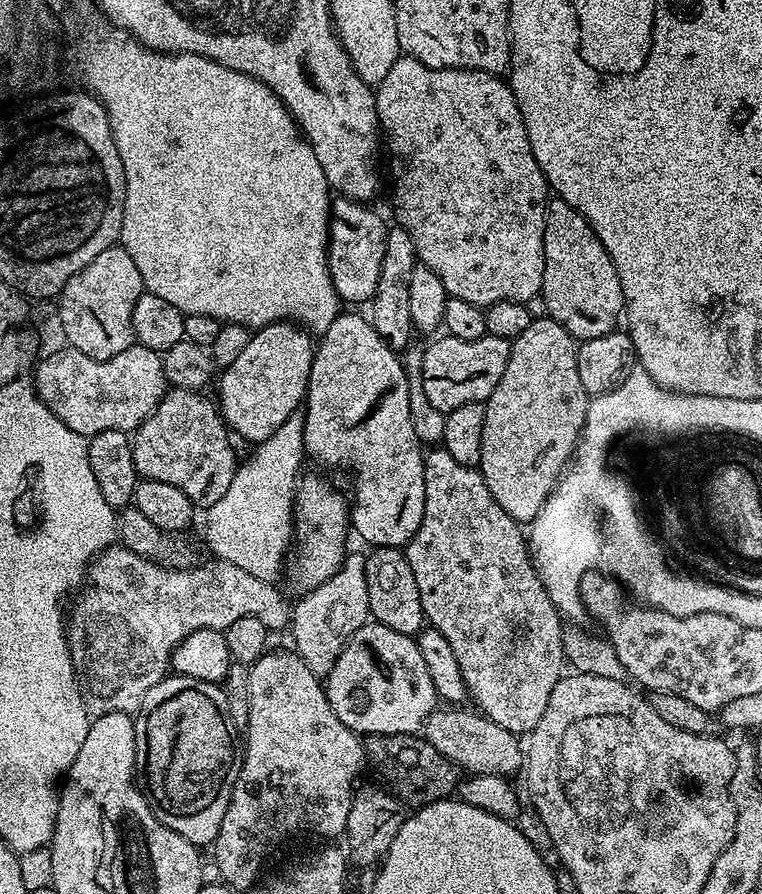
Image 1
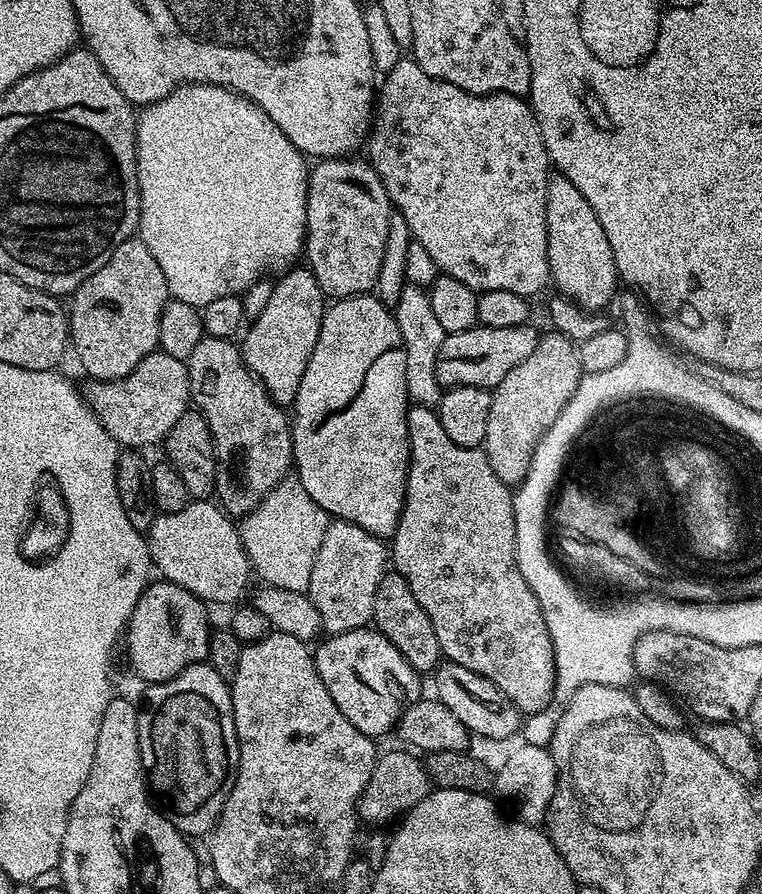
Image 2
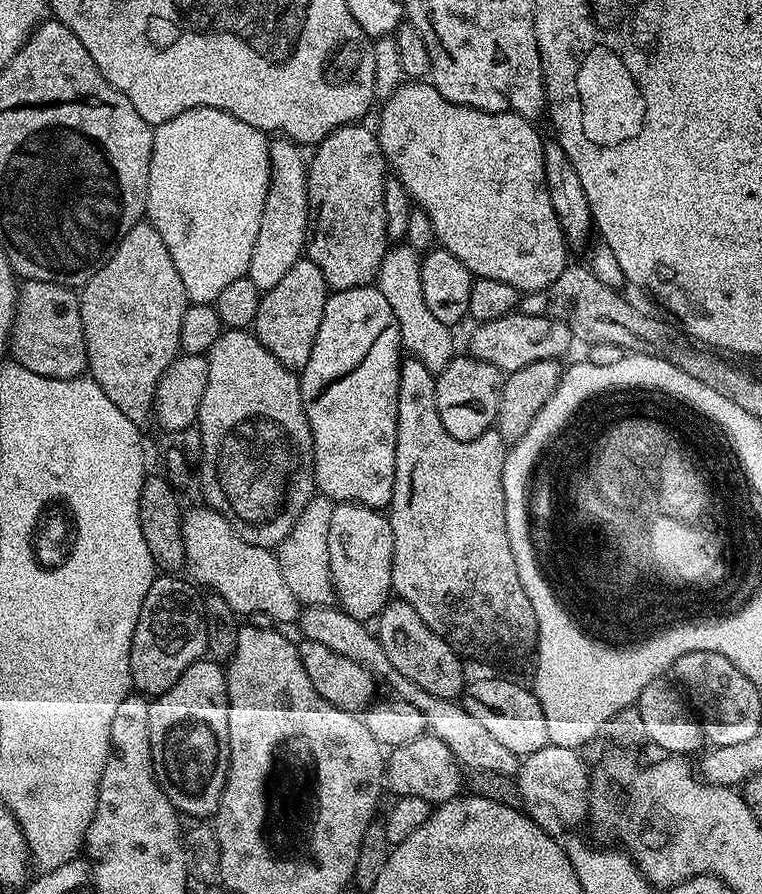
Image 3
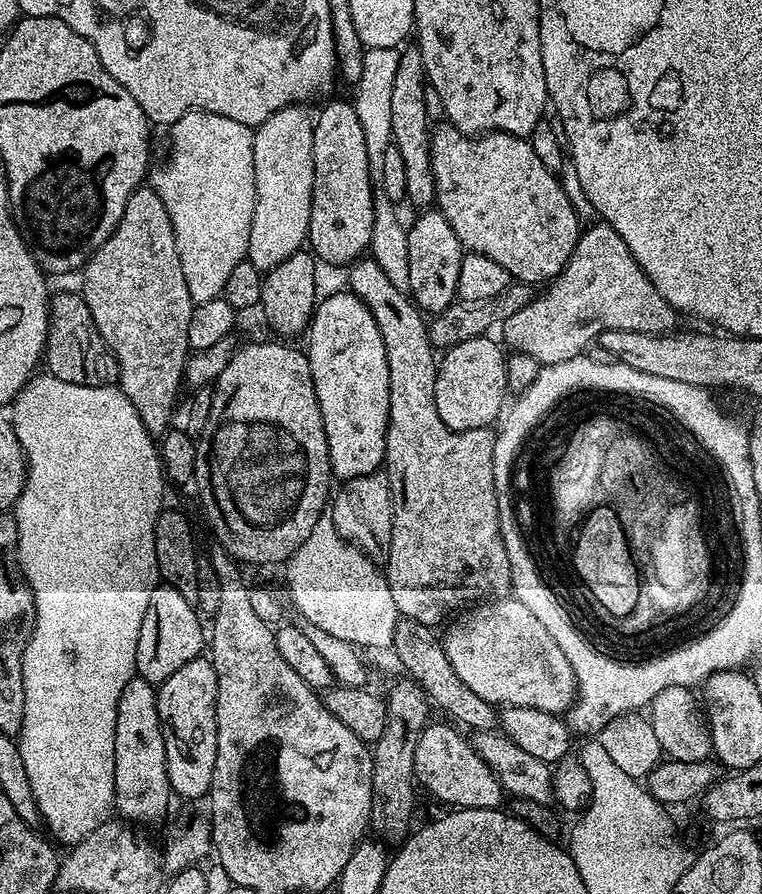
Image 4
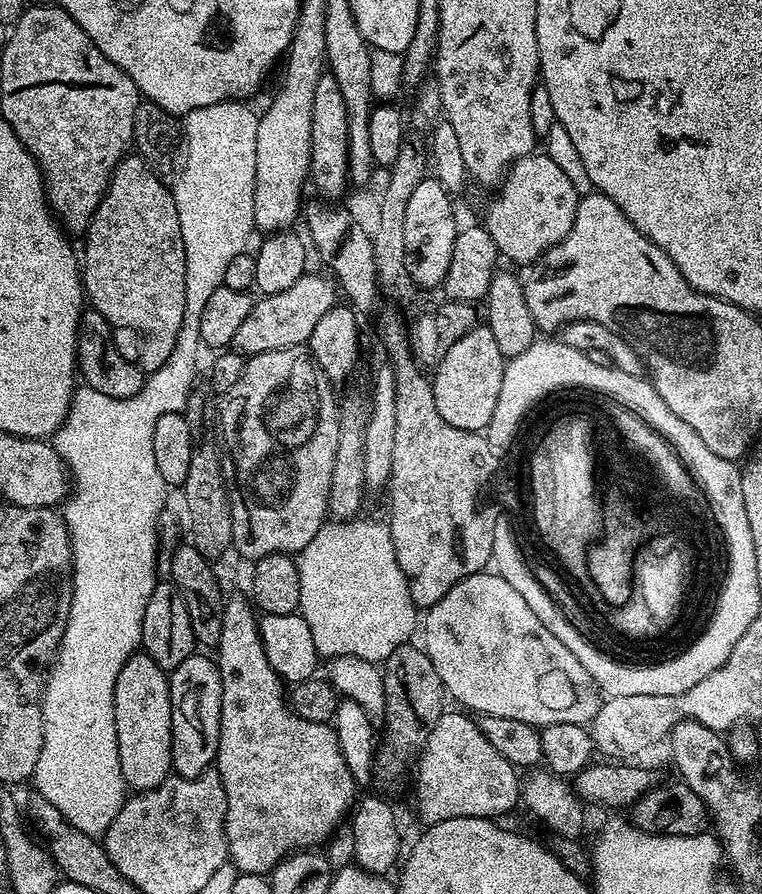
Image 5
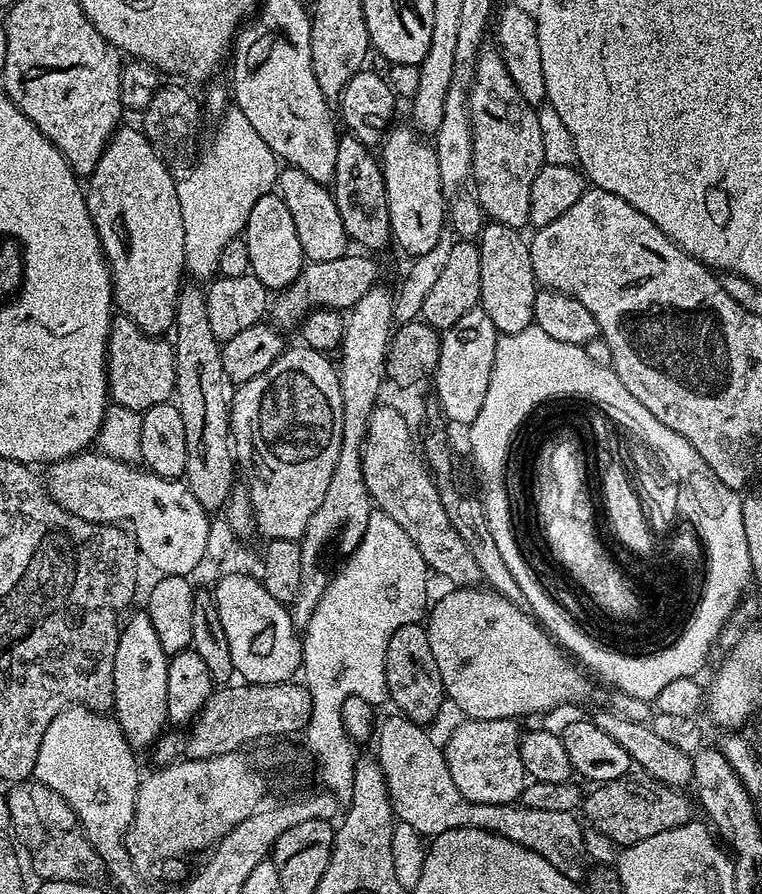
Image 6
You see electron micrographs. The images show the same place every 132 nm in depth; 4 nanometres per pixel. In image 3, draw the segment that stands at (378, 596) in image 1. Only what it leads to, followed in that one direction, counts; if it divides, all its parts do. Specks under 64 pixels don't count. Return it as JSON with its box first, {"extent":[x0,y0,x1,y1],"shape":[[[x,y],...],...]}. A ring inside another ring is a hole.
{"extent":[374,598,466,700],"shape":[[[399,598],[389,599],[379,612],[374,631],[382,650],[386,650],[386,658],[390,658],[390,666],[394,666],[402,678],[410,678],[414,686],[422,686],[426,694],[434,694],[438,698],[456,700],[463,693],[466,687],[465,661],[451,644],[422,622],[422,614],[418,614],[414,606]]]}

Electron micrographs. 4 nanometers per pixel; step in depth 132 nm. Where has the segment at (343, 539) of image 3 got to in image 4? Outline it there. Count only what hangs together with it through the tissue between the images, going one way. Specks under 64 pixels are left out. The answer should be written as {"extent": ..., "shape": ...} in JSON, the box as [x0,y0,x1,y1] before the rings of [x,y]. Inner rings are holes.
{"extent":[328,471,393,558],"shape":[[[383,471],[360,475],[345,481],[340,488],[337,494],[335,491],[328,510],[340,536],[374,558],[387,555],[393,532],[392,494],[387,475]]]}

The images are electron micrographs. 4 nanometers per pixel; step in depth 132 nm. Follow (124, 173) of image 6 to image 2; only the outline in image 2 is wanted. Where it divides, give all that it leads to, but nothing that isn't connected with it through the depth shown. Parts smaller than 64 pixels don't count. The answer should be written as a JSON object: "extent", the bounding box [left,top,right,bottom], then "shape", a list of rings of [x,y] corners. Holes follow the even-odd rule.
{"extent":[70,238,169,380],"shape":[[[138,238],[122,242],[102,270],[71,293],[70,344],[92,380],[120,380],[160,347],[158,322],[169,302],[166,274]]]}

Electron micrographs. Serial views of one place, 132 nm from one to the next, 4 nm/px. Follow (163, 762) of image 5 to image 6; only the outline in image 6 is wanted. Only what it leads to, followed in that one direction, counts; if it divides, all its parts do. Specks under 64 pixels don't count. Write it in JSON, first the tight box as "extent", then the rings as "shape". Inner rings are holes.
{"extent":[114,610,169,750],"shape":[[[140,610],[123,621],[118,650],[114,656],[114,718],[122,726],[122,734],[133,750],[148,748],[164,732],[169,723],[166,698],[168,655],[162,650],[158,630],[147,611]]]}

